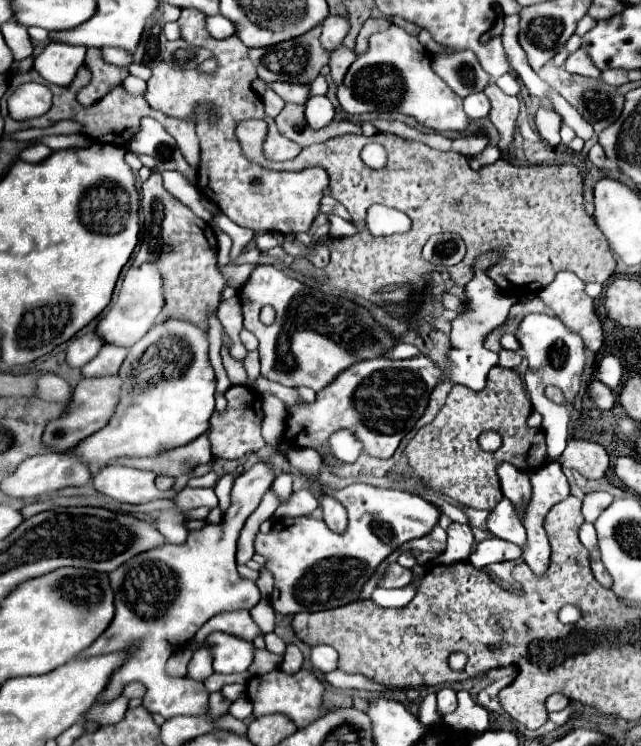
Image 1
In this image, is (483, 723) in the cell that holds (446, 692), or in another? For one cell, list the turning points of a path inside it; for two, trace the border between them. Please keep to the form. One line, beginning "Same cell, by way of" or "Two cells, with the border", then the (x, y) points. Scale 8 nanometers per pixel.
Two cells, with the border (442, 716), (451, 714), (457, 708), (458, 699), (456, 696), (456, 692)

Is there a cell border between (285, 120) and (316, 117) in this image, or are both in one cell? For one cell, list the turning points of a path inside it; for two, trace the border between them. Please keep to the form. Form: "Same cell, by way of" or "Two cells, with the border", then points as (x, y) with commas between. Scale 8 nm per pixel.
Two cells, with the border (304, 105), (305, 119), (307, 120), (308, 126), (311, 126), (313, 129), (322, 129), (323, 127), (328, 126), (330, 122), (334, 121), (336, 118)

